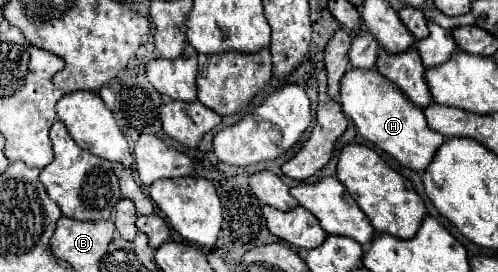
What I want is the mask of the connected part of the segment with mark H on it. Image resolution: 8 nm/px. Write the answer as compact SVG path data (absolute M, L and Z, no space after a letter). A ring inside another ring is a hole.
M348 71L340 81L340 105L364 139L412 171L424 171L444 143L444 137L426 125L422 109L408 103L400 89L378 71Z

